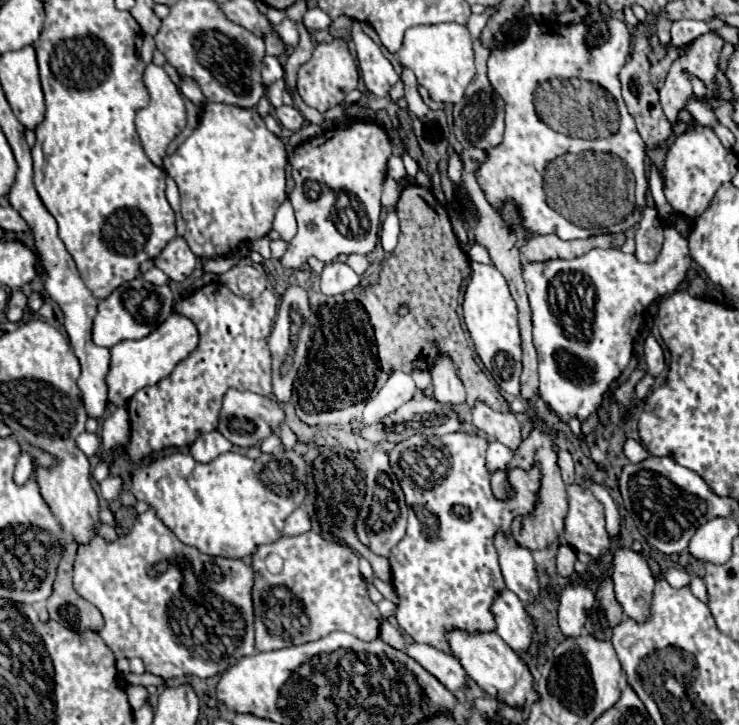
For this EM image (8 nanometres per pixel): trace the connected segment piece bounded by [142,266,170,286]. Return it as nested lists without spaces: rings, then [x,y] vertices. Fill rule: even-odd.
[[[156,266],[150,268],[142,278],[148,280],[148,282],[152,282],[152,284],[156,284],[156,286],[160,286],[160,284],[168,284],[168,280],[170,280],[170,278],[168,278],[160,268],[156,268]]]

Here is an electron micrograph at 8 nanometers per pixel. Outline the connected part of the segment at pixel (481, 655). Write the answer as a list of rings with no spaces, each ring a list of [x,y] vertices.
[[[462,630],[448,632],[448,642],[454,652],[454,656],[464,666],[466,674],[492,698],[512,706],[512,708],[524,708],[532,702],[536,702],[540,696],[536,692],[534,678],[524,664],[524,660],[496,634],[496,632],[476,632],[466,634]]]

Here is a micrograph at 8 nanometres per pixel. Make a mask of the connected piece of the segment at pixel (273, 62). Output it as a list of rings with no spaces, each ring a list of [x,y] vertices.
[[[266,56],[264,58],[264,68],[262,68],[262,80],[266,84],[266,88],[270,84],[274,84],[276,80],[280,80],[284,76],[284,70],[282,70],[282,64],[278,62],[276,56]]]

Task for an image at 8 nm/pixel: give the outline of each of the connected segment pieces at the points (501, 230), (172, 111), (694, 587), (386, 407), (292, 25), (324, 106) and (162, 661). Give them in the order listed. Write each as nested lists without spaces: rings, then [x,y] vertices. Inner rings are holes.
[[[468,148],[462,152],[462,162],[464,162],[464,186],[472,198],[472,202],[476,204],[476,210],[480,214],[480,220],[478,220],[478,226],[476,226],[476,242],[480,246],[484,246],[488,252],[496,252],[492,256],[492,262],[494,266],[504,274],[508,286],[510,286],[510,292],[512,292],[512,298],[516,300],[518,304],[518,318],[520,318],[520,334],[522,334],[522,352],[524,352],[524,358],[522,358],[522,364],[524,364],[524,370],[522,370],[522,398],[534,402],[538,398],[538,360],[536,360],[536,350],[534,350],[534,344],[532,344],[532,320],[530,320],[530,304],[528,304],[528,296],[526,296],[526,290],[524,290],[524,280],[522,280],[522,262],[520,262],[520,256],[516,252],[520,252],[523,243],[527,240],[524,235],[526,232],[521,228],[521,217],[517,208],[511,201],[507,201],[504,204],[502,211],[496,210],[492,207],[492,204],[488,204],[478,180],[476,180],[476,172],[480,168],[480,164],[486,160],[486,151],[480,150],[480,148]]]
[[[148,64],[146,72],[144,72],[144,84],[150,92],[150,104],[146,108],[138,110],[136,130],[138,130],[138,136],[140,136],[140,142],[144,146],[146,156],[152,160],[152,164],[156,164],[158,168],[163,168],[163,160],[166,156],[166,150],[168,150],[168,144],[186,126],[186,108],[184,108],[184,100],[182,100],[178,88],[172,84],[172,80],[168,78],[168,74],[164,72],[162,66]]]
[[[692,574],[692,580],[690,580],[690,590],[692,590],[692,594],[694,594],[696,598],[700,598],[702,602],[708,602],[706,586],[704,586],[704,582],[702,582],[702,578],[700,578],[700,576]]]
[[[395,371],[379,393],[367,401],[363,412],[363,423],[371,425],[380,422],[385,416],[411,400],[416,389],[409,374]]]
[[[286,18],[286,20],[282,20],[280,24],[276,24],[276,26],[272,26],[274,28],[274,32],[288,44],[288,46],[296,46],[298,44],[298,40],[300,40],[300,34],[298,34],[298,26],[296,26],[296,22],[294,20],[290,20],[290,18]]]
[[[336,38],[332,44],[318,44],[314,48],[312,58],[300,66],[298,70],[298,80],[296,80],[296,90],[300,94],[300,98],[316,108],[318,112],[326,112],[328,108],[332,108],[334,104],[342,102],[344,96],[354,90],[358,86],[358,68],[354,58],[350,56],[350,50],[346,46],[344,40]]]
[[[148,508],[144,514],[138,514],[136,516],[136,522],[130,530],[130,534],[126,536],[120,536],[116,538],[114,542],[106,544],[100,536],[96,536],[88,546],[80,546],[78,548],[78,556],[76,556],[76,562],[74,562],[74,588],[76,592],[92,602],[104,616],[104,628],[100,630],[100,638],[104,640],[104,644],[112,650],[112,654],[116,656],[116,660],[120,658],[140,658],[146,666],[146,672],[150,674],[156,674],[156,676],[162,676],[166,682],[170,680],[178,680],[182,676],[198,676],[198,678],[210,678],[210,676],[216,676],[216,674],[222,674],[226,668],[230,668],[234,662],[238,662],[240,658],[244,656],[250,656],[256,652],[254,648],[254,614],[252,614],[252,596],[250,596],[250,590],[252,590],[252,584],[254,584],[254,570],[250,568],[250,564],[242,562],[242,560],[228,560],[228,558],[216,558],[216,556],[206,556],[206,554],[200,554],[196,548],[192,546],[186,546],[182,544],[172,530],[168,530],[162,520],[156,516],[156,512],[152,512],[152,508]],[[168,538],[172,540],[172,552],[166,554],[162,550],[162,540]]]

